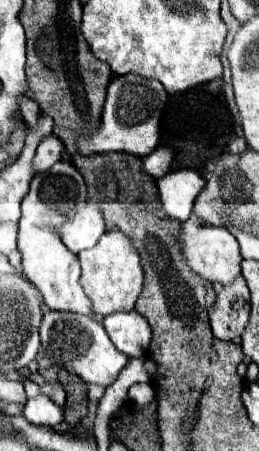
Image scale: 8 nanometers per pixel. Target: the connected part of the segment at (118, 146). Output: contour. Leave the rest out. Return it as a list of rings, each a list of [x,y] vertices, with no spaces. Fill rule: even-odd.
[[[122,75],[112,79],[108,85],[108,95],[102,111],[100,129],[88,137],[78,137],[76,147],[82,155],[96,155],[96,153],[130,153],[136,157],[144,157],[158,145],[158,123],[162,109],[166,105],[166,91],[160,81],[146,79],[140,75]]]

